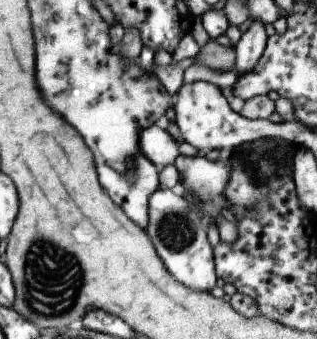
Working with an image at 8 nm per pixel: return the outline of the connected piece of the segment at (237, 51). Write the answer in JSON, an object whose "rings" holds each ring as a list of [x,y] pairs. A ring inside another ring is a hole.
{"rings":[[[251,21],[247,30],[240,34],[234,45],[234,67],[237,76],[251,71],[257,59],[261,57],[267,39],[263,25],[261,21]]]}

